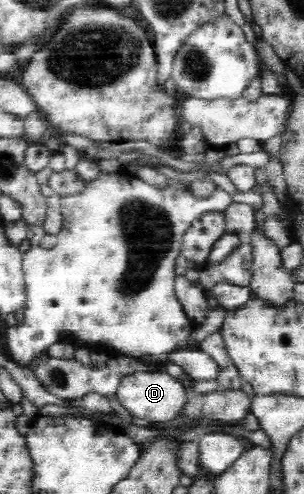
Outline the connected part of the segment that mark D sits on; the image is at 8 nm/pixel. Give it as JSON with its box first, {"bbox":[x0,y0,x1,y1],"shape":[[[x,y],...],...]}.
{"bbox":[115,366,188,423],"shape":[[[152,366],[123,377],[115,394],[118,401],[128,409],[133,417],[147,419],[151,423],[164,423],[174,419],[188,402],[186,387],[178,379],[170,376],[168,372]]]}

